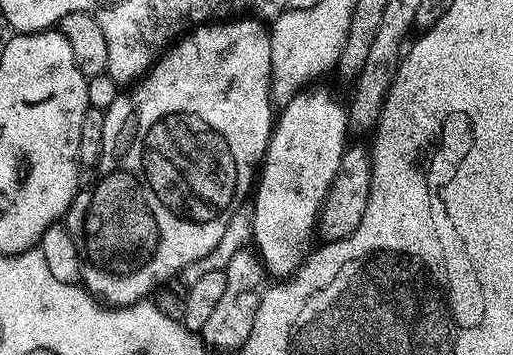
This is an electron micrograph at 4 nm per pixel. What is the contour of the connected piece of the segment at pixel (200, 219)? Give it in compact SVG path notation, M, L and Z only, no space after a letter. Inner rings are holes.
M226 19L220 23L198 25L186 32L176 43L169 46L158 57L152 69L136 82L129 94L118 95L115 103L105 110L103 125L103 151L99 164L109 177L101 177L89 190L78 192L77 198L69 206L69 212L63 218L63 224L75 240L77 248L81 250L82 258L88 268L83 273L83 285L88 292L96 295L102 302L112 306L133 305L148 298L149 292L156 287L157 281L165 281L175 273L180 274L188 265L203 259L219 238L223 236L231 215L237 208L246 204L251 190L255 185L255 178L259 173L259 166L265 160L265 150L269 148L269 138L273 135L275 124L275 102L270 96L272 87L271 71L271 39L270 30L257 19Z

